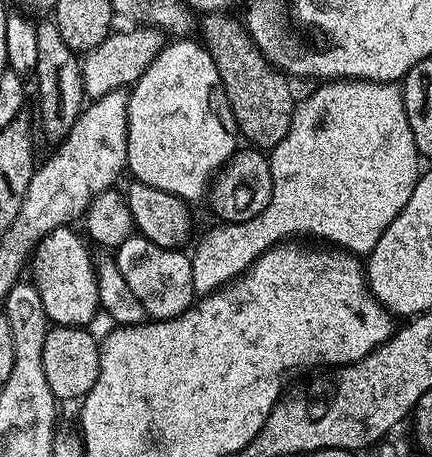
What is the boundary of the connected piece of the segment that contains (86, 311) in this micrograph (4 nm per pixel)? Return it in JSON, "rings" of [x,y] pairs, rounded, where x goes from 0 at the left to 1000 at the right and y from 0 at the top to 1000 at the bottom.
{"rings":[[[160,495],[130,499],[111,510],[79,543],[74,580],[79,571],[79,604],[74,617],[81,635],[93,646],[93,659],[102,667],[102,685],[118,709],[139,716],[194,716],[206,718],[218,687],[229,687],[231,674],[225,650],[225,606],[220,602],[213,549],[190,534],[192,516],[167,505]]]}

